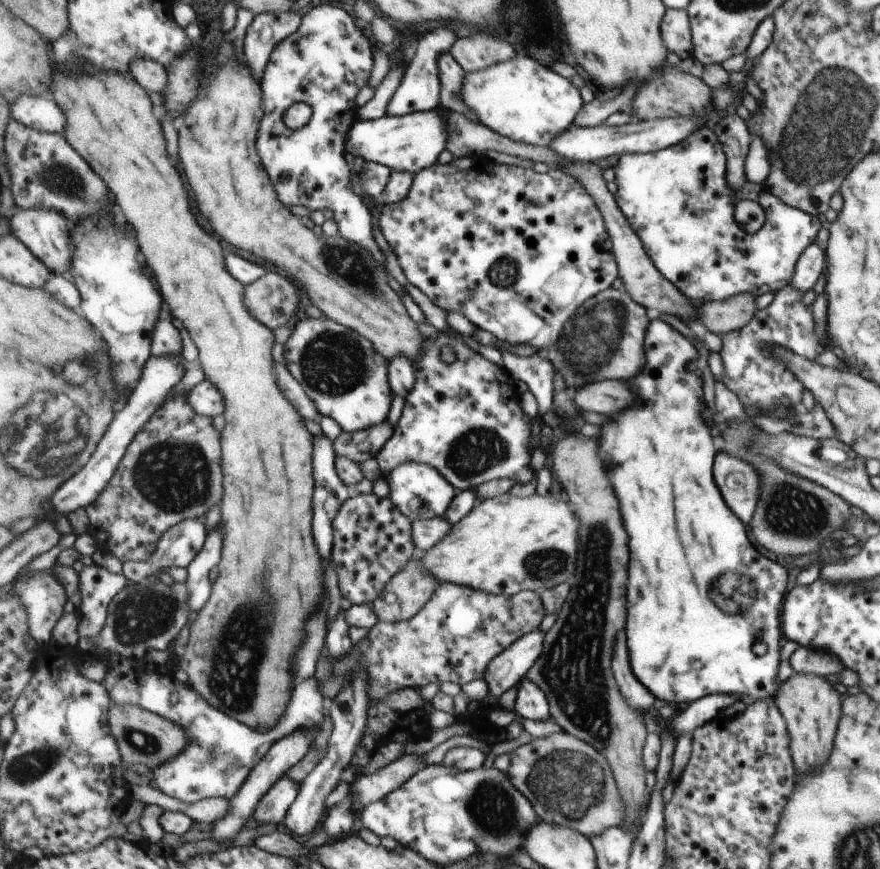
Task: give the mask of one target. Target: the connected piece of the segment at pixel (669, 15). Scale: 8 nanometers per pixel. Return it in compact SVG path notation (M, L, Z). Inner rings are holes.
M669 9L660 22L661 38L665 46L679 58L691 56L692 42L687 13L683 9Z

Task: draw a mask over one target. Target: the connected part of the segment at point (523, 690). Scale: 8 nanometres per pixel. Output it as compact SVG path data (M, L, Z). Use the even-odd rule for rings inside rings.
M527 677L517 687L515 712L523 720L544 721L552 716L547 695L538 684Z

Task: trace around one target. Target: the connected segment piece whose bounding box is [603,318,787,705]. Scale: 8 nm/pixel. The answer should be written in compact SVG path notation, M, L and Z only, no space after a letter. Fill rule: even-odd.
M652 319L645 366L629 381L631 390L637 394L637 404L627 412L615 414L615 422L603 426L603 458L609 466L613 486L617 486L617 498L621 498L625 528L629 530L633 546L627 622L631 668L654 698L667 704L691 704L713 693L749 697L752 702L773 699L779 692L779 686L775 684L782 633L779 632L779 608L784 602L787 572L777 560L769 562L749 544L743 524L723 504L719 490L713 484L711 462L715 450L709 436L710 428L700 415L705 403L701 374L693 366L698 357L697 350L690 339L664 319ZM641 398L653 400L655 404L645 404L641 410Z

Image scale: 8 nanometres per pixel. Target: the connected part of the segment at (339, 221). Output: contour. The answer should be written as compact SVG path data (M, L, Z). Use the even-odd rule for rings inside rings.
M322 4L317 5L313 8L307 8L303 11L304 17L302 20L302 25L299 27L299 30L295 34L289 35L289 38L286 38L283 42L280 42L277 45L277 48L273 51L271 55L269 64L267 65L263 80L262 80L262 90L264 92L264 117L260 122L260 130L258 133L257 146L260 157L264 162L264 167L268 170L272 182L275 184L277 194L280 195L280 199L290 208L293 208L295 205L302 207L307 207L310 211L312 210L331 210L333 212L334 220L338 226L339 234L347 239L349 242L357 243L361 245L365 250L368 250L374 257L377 259L377 262L380 262L382 265L385 264L385 254L381 251L381 248L377 246L375 238L373 238L373 216L369 212L365 201L361 200L359 195L355 194L352 187L349 186L351 182L351 168L345 160L345 154L348 150L346 146L348 145L348 134L349 131L353 128L357 122L357 113L359 108L357 107L357 94L361 92L361 88L368 86L369 80L371 80L371 72L373 72L373 52L374 48L371 47L371 42L369 38L363 34L363 30L357 26L354 16L350 16L343 10L343 8L337 8L337 6L331 6L331 4ZM295 103L305 103L309 104L314 110L314 113L311 117L311 122L300 129L289 128L285 124L284 116L287 110L291 108Z

